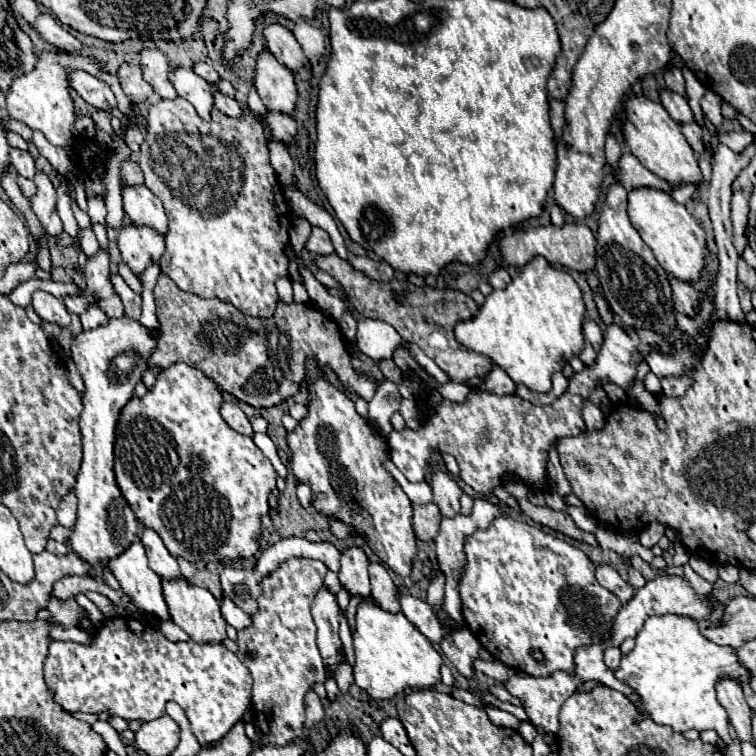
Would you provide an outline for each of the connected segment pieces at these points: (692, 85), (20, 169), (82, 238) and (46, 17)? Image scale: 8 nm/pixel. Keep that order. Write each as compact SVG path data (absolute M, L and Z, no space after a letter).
M685 65L681 67L681 73L683 73L683 77L685 77L685 93L687 93L685 99L689 99L689 107L691 107L691 111L693 111L693 117L695 117L697 125L705 127L703 111L701 111L701 105L699 105L701 97L705 95L705 87L697 81L697 77L695 77Z
M11 149L9 155L11 155L11 163L17 169L17 173L25 179L33 179L33 175L35 175L33 157L27 151L21 151L21 149Z
M87 227L87 229L79 229L77 239L79 239L79 245L81 245L81 249L83 249L83 253L85 253L87 257L91 257L91 255L97 253L99 243L97 243L97 237L95 237L95 233L93 233L91 227Z
M41 13L31 23L31 27L41 35L43 41L47 41L49 45L55 45L61 51L73 53L73 51L79 51L83 47L81 41L77 41L71 33L67 33L65 27L53 15L49 15L49 13Z

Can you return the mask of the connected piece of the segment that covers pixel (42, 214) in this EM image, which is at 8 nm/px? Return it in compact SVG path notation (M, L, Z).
M37 173L33 181L35 181L35 185L37 185L37 195L31 199L31 209L33 209L33 213L37 215L43 231L45 231L47 235L57 237L57 235L63 231L61 219L59 219L59 215L57 215L57 207L55 207L57 193L55 193L51 181L47 179L47 175Z

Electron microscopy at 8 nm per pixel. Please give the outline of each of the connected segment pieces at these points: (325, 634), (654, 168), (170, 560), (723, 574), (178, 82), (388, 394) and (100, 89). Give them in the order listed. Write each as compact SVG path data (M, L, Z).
M323 585L317 591L311 603L311 615L317 625L317 645L319 645L321 657L331 669L335 669L335 663L339 661L339 647L341 647L341 639L337 635L339 605L337 605L335 593L327 585Z
M633 95L633 99L625 99L625 147L639 159L641 165L645 165L651 173L657 177L673 183L673 185L683 185L683 183L697 183L701 179L701 169L697 165L695 153L685 141L681 127L667 115L661 103L643 97L643 95Z
M145 529L141 535L141 541L145 545L147 557L149 557L149 567L163 579L173 579L179 577L179 565L173 555L169 555L167 547L163 545L161 537L153 529Z
M721 565L719 567L719 577L727 583L737 583L737 579L739 579L737 573L739 573L739 569L735 565Z
M183 67L171 69L169 81L173 83L177 95L187 99L195 107L199 117L209 119L209 111L213 107L213 97L211 97L211 85L207 81L203 81L191 69L183 69Z
M387 379L377 387L373 399L369 399L369 423L377 427L381 435L387 437L389 431L393 431L391 415L399 411L401 401L397 385Z
M71 71L69 79L73 79L73 89L95 109L111 111L113 107L117 107L113 91L109 89L107 83L99 81L97 77L93 77L85 71Z

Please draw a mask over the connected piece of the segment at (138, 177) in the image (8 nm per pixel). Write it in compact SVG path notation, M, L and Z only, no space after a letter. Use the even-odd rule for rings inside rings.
M125 161L121 165L121 183L125 183L125 185L139 185L139 183L143 183L141 167L135 161Z

